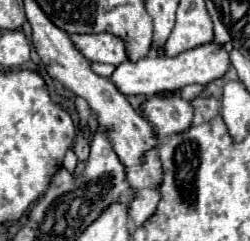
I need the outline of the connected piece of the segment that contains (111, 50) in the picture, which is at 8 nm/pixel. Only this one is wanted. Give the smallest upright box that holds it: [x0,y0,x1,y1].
[71,33,129,65]

